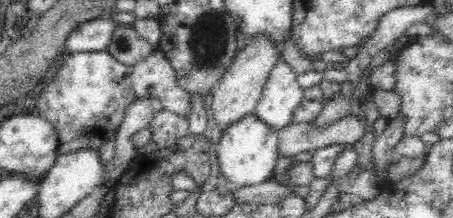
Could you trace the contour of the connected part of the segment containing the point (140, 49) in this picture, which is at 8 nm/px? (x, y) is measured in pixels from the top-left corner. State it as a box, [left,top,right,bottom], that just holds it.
[107,24,157,66]

